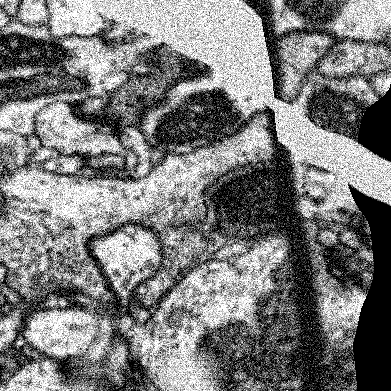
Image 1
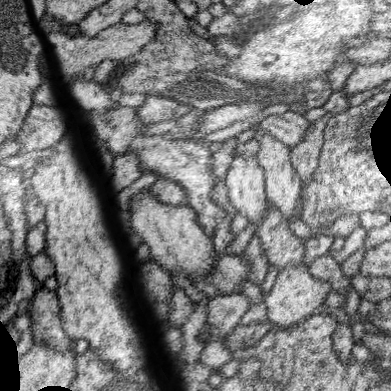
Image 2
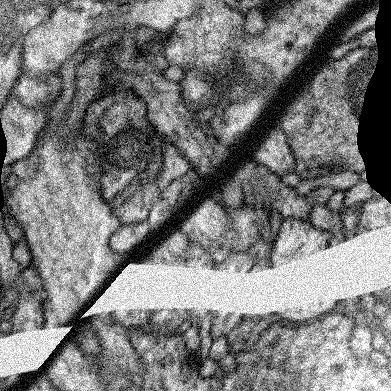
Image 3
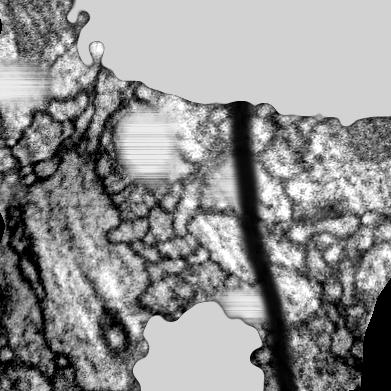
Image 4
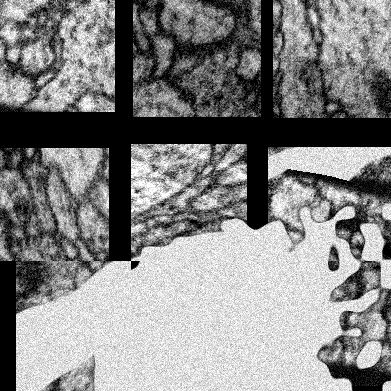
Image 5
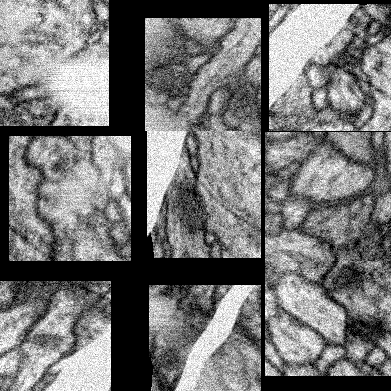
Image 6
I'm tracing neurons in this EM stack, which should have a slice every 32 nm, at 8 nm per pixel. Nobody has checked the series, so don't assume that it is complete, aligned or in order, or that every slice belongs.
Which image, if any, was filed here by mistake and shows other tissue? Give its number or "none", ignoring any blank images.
1

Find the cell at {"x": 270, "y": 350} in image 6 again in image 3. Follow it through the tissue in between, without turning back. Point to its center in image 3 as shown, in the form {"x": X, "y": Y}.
{"x": 234, "y": 196}

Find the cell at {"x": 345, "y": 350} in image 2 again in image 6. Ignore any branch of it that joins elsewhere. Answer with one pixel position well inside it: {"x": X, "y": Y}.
{"x": 386, "y": 205}

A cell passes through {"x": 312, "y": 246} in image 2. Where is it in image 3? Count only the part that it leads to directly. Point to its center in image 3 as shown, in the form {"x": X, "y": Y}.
{"x": 321, "y": 196}

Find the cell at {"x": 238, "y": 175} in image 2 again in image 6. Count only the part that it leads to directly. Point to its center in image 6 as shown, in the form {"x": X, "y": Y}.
{"x": 295, "y": 344}

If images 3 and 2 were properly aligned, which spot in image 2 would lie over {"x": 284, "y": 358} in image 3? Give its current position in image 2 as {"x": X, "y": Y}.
{"x": 282, "y": 361}

